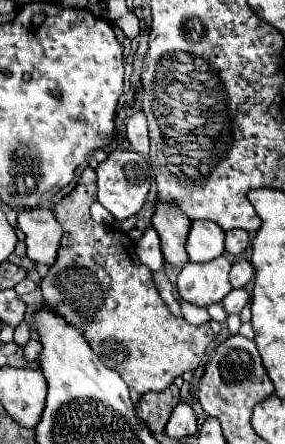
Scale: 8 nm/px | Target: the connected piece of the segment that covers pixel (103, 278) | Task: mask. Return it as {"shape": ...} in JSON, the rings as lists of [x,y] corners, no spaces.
{"shape":[[[87,166],[77,186],[53,206],[53,214],[63,228],[63,238],[57,250],[57,262],[49,268],[49,304],[53,304],[53,312],[63,316],[65,322],[83,330],[87,344],[95,346],[95,354],[101,362],[119,372],[131,390],[137,390],[139,394],[149,390],[161,392],[169,388],[177,376],[199,366],[205,348],[215,340],[215,334],[209,324],[193,326],[183,318],[173,316],[153,284],[151,270],[147,270],[147,266],[139,268],[139,258],[127,234],[91,220],[89,208],[97,200],[95,180],[95,170]]]}

